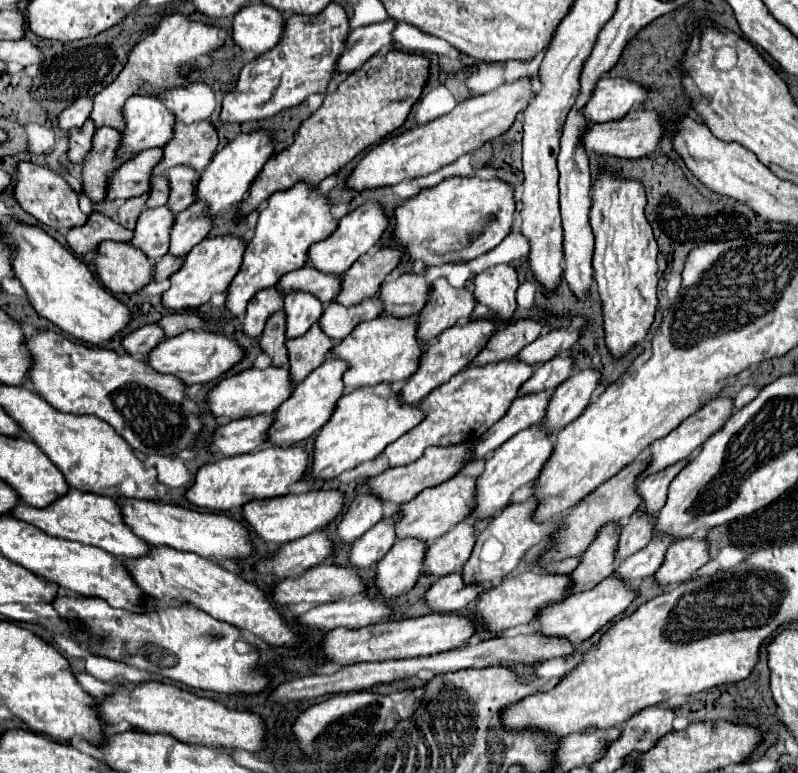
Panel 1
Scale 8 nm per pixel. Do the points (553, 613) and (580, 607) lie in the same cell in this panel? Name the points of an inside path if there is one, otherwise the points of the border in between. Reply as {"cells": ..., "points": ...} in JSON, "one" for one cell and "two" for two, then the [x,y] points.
{"cells":"one","points":[[566,609]]}

